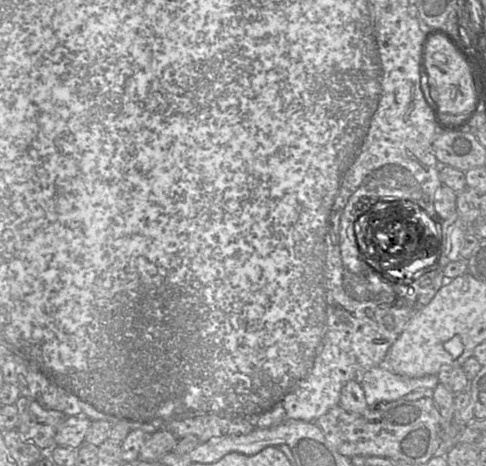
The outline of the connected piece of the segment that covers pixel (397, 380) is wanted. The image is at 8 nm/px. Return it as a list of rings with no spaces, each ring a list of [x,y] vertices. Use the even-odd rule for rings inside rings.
[[[385,365],[368,370],[360,383],[367,405],[392,402],[419,388],[434,389],[439,384],[437,375],[410,378],[395,374]]]

